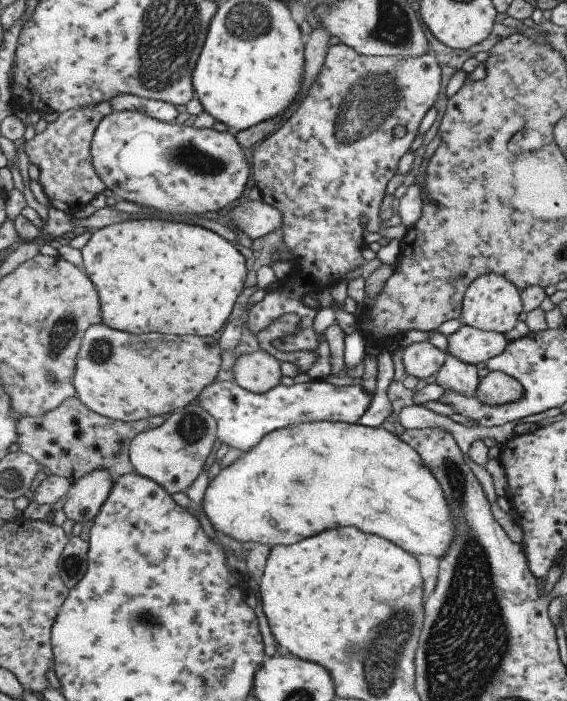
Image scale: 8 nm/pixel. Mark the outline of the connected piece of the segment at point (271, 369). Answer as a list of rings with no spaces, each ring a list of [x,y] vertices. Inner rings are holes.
[[[264,351],[241,354],[233,364],[233,382],[251,393],[265,393],[280,382],[280,363]]]

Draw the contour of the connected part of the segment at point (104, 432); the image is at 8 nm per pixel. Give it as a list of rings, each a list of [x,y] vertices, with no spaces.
[[[75,396],[68,397],[55,409],[33,417],[21,417],[16,423],[14,449],[29,454],[41,468],[73,482],[91,469],[103,467],[112,479],[133,473],[128,447],[131,440],[142,431],[156,428],[164,422],[163,416],[148,417],[139,421],[113,421],[97,415],[85,407]]]

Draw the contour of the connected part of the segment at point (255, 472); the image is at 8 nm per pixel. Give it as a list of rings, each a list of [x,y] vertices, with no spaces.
[[[312,421],[286,427],[285,429],[278,429],[267,434],[264,438],[261,438],[260,442],[257,442],[257,445],[253,446],[252,450],[243,453],[230,466],[221,469],[213,481],[208,482],[201,502],[201,508],[214,530],[221,531],[240,543],[249,541],[260,543],[270,548],[275,547],[277,544],[295,544],[301,538],[319,534],[323,530],[335,528],[335,526],[357,526],[363,532],[377,534],[377,536],[381,536],[381,538],[397,544],[398,548],[401,548],[413,557],[425,555],[433,556],[439,560],[444,558],[445,554],[449,551],[456,534],[456,525],[452,520],[452,515],[450,514],[441,486],[436,482],[431,472],[422,464],[419,454],[413,448],[404,444],[400,438],[391,434],[391,432],[387,432],[387,430],[379,427],[363,427],[358,423]]]

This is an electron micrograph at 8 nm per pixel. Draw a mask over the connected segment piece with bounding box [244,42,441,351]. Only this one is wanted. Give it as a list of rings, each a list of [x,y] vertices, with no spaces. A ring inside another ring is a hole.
[[[341,42],[328,46],[321,71],[297,110],[274,134],[267,136],[248,153],[254,184],[261,190],[261,201],[282,215],[282,242],[293,255],[295,264],[295,270],[278,288],[267,290],[263,300],[245,312],[244,321],[253,334],[260,332],[277,317],[293,313],[299,318],[299,330],[286,340],[287,348],[291,351],[316,350],[317,340],[311,323],[317,310],[304,306],[300,298],[317,289],[327,289],[338,277],[353,270],[365,259],[364,231],[371,233],[379,228],[381,220],[378,209],[386,185],[396,174],[400,157],[407,153],[421,119],[436,101],[439,88],[441,72],[433,52],[426,51],[415,57],[364,56]],[[394,126],[405,128],[401,138],[393,136]]]

